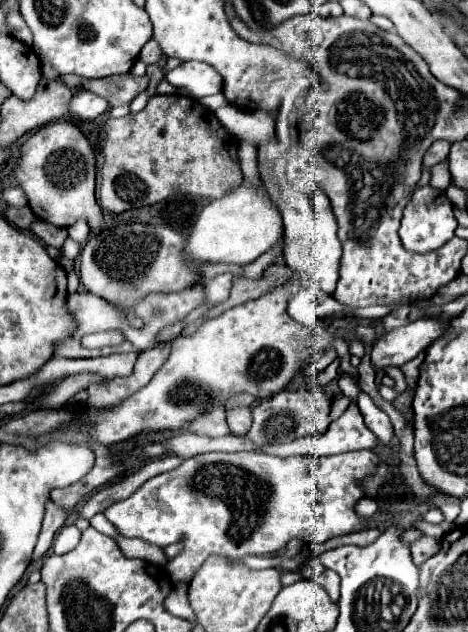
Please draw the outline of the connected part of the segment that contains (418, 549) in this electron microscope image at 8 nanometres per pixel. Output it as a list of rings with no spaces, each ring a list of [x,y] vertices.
[[[422,536],[410,545],[413,563],[419,567],[441,548],[440,541],[430,536]]]

